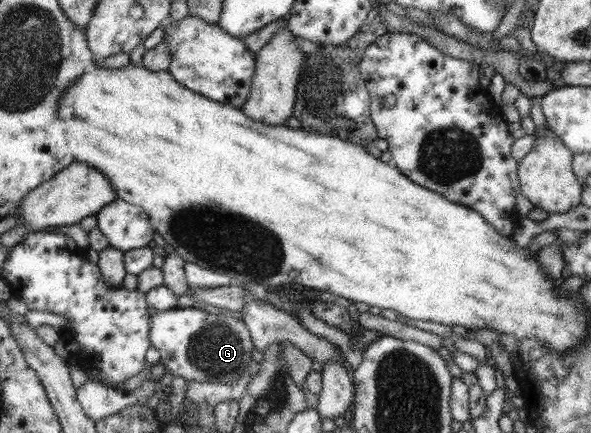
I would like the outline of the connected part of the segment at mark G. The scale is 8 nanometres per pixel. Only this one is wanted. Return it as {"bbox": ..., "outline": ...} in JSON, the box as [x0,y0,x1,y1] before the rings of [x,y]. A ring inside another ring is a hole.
{"bbox":[149,308,253,382],"outline":[[[176,308],[157,312],[150,317],[149,327],[150,345],[161,356],[159,363],[165,367],[168,377],[181,377],[186,382],[235,382],[252,362],[250,352],[253,340],[246,323],[238,315],[222,312],[214,316],[197,308]]]}

